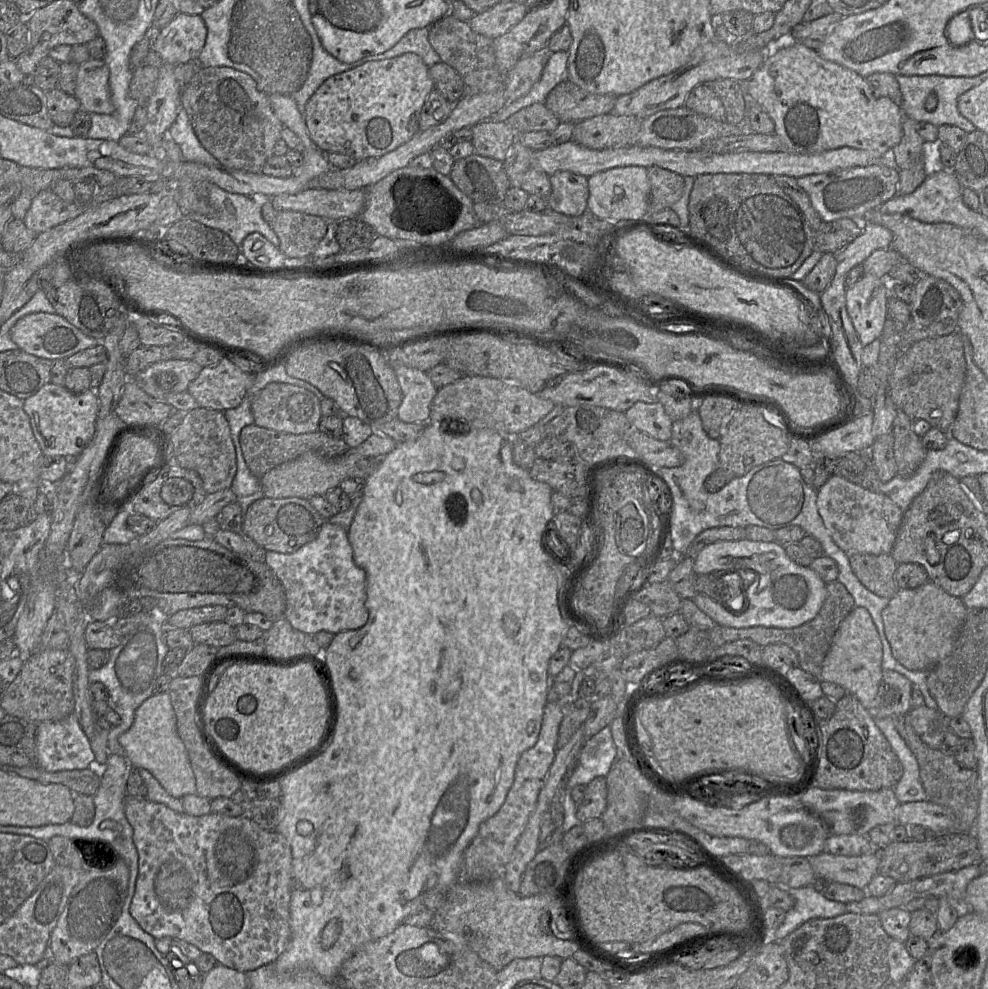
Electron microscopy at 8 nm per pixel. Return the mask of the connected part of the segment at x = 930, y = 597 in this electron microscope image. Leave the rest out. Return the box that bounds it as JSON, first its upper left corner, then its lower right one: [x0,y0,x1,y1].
[882,581,967,670]

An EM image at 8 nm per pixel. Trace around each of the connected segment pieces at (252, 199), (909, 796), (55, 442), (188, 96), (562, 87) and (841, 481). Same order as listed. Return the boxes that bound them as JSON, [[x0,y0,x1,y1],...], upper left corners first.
[[185,183,279,251],[874,718,927,804],[23,382,99,457],[180,66,284,173],[545,79,617,123],[817,476,904,554]]

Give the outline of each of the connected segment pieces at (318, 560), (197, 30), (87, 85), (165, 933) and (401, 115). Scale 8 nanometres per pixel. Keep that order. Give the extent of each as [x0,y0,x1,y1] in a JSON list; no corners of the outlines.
[[264,520,369,634],[153,13,207,65],[74,58,114,114],[124,795,292,972],[303,52,434,161]]

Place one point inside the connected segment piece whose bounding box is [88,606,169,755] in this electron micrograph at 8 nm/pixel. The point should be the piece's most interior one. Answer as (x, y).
(130, 676)

